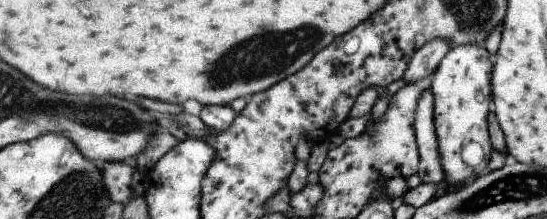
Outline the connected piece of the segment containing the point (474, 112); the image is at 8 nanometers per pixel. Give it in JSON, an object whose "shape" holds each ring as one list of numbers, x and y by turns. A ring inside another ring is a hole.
{"shape":[[456,46,447,56,443,57,441,64,432,75,431,89,435,96,434,113,435,126,439,139,439,152,441,164,445,170,445,178,455,187,464,185,470,176,478,176,482,170,489,168,494,148,489,130,489,112,493,107,494,92,492,91,494,60,491,53,481,46]]}

